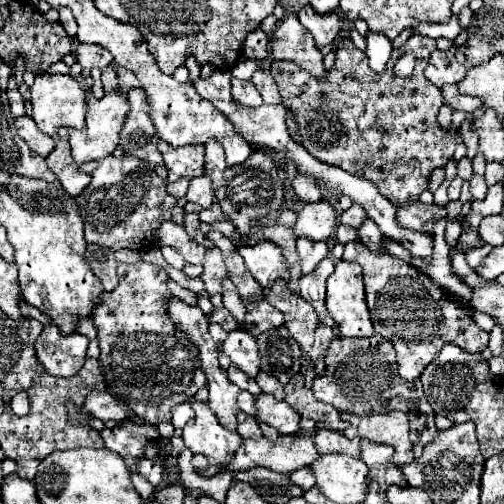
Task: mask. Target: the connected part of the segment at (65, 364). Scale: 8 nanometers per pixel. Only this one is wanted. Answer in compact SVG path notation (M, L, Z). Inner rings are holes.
M49 322L35 342L37 360L53 376L73 376L81 370L87 358L89 340L81 334L63 336L59 328Z

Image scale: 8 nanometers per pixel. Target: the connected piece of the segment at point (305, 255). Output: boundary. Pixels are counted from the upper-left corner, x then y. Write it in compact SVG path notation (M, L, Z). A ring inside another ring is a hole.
M297 238L297 252L301 256L303 274L309 274L329 254L329 246L327 242L311 242L309 238Z

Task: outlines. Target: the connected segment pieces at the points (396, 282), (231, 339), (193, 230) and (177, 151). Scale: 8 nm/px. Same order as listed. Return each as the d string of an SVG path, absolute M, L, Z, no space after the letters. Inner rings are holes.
M361 242L345 244L343 260L359 262L363 268L367 306L373 314L371 320L375 332L393 342L401 378L405 380L419 378L423 368L435 358L439 348L447 342L453 342L471 354L481 354L487 348L489 334L479 330L465 308L459 308L443 290L435 288L431 280L411 264L405 264L393 258L391 254L375 256ZM387 314L397 314L397 316L387 316Z
M235 330L227 334L227 340L221 344L221 352L231 358L233 364L237 364L245 374L251 378L257 376L261 368L259 358L259 346L257 338L247 330Z
M187 214L187 216L185 216L185 230L187 230L187 234L189 234L195 242L203 244L205 248L211 248L211 246L213 246L213 244L205 238L205 234L201 232L201 220L199 220L199 214Z
M159 142L159 152L165 158L165 166L169 170L167 182L175 182L179 178L195 178L195 176L203 176L203 156L205 156L205 146L197 144L197 146L181 146L181 148L173 148L167 142Z

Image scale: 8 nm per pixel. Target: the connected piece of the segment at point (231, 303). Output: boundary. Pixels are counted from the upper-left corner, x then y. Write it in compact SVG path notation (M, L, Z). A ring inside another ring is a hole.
M229 274L223 278L223 290L221 290L221 296L223 296L223 306L225 306L225 308L227 308L239 322L243 322L243 318L245 318L245 306L243 306L243 302L241 302L239 292L237 292L235 284L231 282Z

